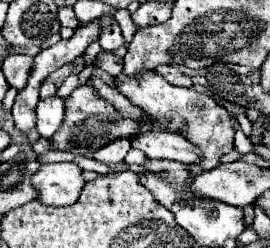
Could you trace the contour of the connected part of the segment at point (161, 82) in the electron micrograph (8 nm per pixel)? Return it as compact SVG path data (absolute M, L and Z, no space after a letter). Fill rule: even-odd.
M153 70L139 72L137 76L127 76L127 74L121 72L115 78L115 86L123 96L127 96L145 114L151 114L151 116L173 116L173 112L181 112L181 116L185 116L185 132L183 132L183 136L203 152L201 168L205 168L205 170L215 168L219 164L219 158L223 154L227 154L229 150L233 150L235 124L233 124L229 112L223 106L219 106L211 96L201 94L195 88L171 86L165 78L161 78Z

